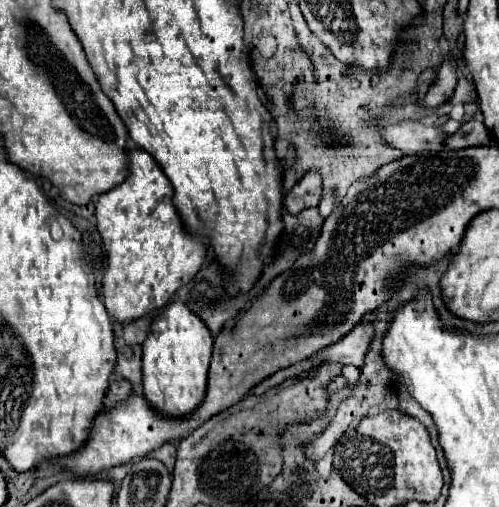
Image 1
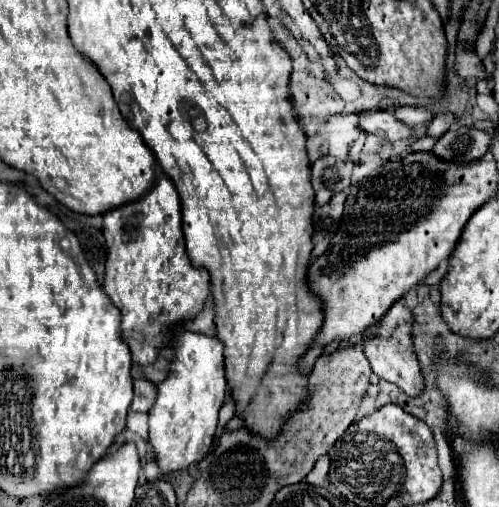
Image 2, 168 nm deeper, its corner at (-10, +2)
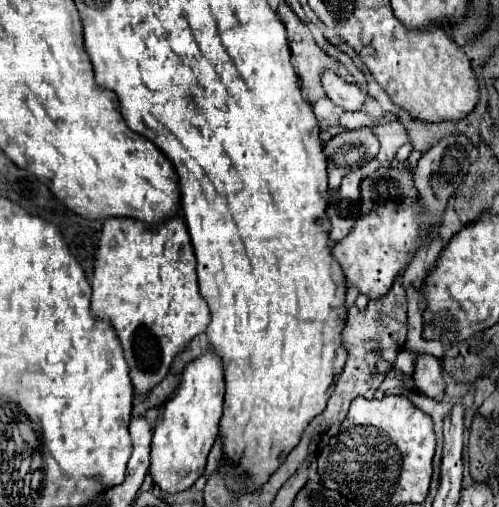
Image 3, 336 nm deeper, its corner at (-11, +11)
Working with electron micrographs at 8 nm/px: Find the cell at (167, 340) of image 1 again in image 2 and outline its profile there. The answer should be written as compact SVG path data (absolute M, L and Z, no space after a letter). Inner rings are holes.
M182 331L174 337L172 347L176 349L176 359L170 363L166 381L158 385L158 399L150 411L150 445L162 475L188 471L192 465L198 465L202 457L206 457L218 427L218 411L226 401L226 377L224 377L224 355L222 355L224 345L218 341L218 337L206 337L202 333Z

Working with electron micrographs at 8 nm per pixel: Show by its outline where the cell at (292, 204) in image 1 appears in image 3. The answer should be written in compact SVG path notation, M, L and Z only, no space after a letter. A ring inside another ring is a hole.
M369 128L347 130L325 142L323 154L327 158L329 190L337 190L343 176L371 162L377 156L377 150L379 142Z

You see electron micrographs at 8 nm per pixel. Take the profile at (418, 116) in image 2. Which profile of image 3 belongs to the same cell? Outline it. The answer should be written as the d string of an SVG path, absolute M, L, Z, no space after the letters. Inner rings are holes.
M345 112L341 116L341 124L347 128L363 128L363 126L377 128L377 126L383 126L387 122L393 122L393 120L397 120L397 114L391 114L391 112L385 114L383 118L375 118L375 116L369 116L365 112Z

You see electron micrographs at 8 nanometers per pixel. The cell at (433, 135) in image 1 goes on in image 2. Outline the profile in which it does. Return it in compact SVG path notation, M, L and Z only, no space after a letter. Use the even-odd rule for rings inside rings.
M360 109L358 113L358 123L360 129L366 133L374 133L382 139L388 141L398 141L398 139L406 139L412 135L412 129L398 123L396 117L390 111L370 111L370 109Z

